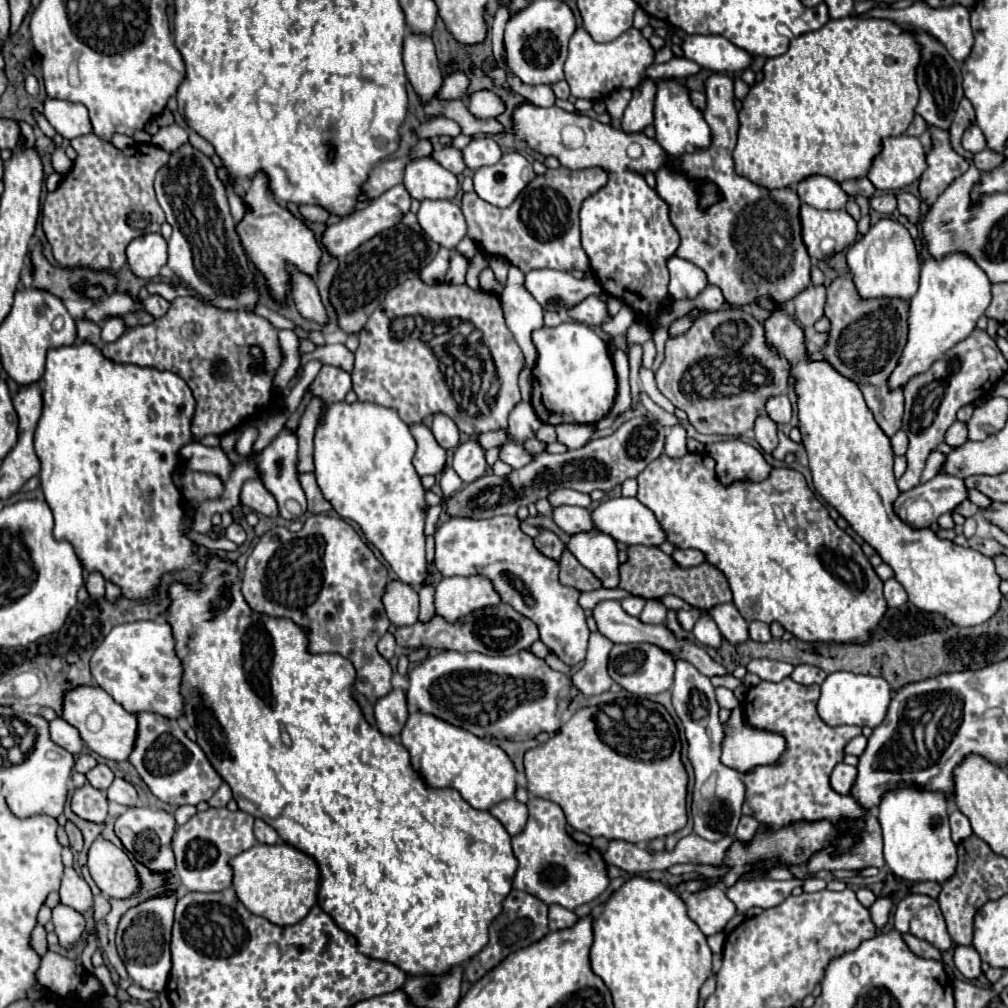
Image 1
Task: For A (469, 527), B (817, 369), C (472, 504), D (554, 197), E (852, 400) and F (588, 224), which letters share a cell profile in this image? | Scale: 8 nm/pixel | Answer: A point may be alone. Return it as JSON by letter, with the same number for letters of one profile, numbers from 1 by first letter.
{"A":1,"B":2,"C":3,"D":4,"E":2,"F":5}

